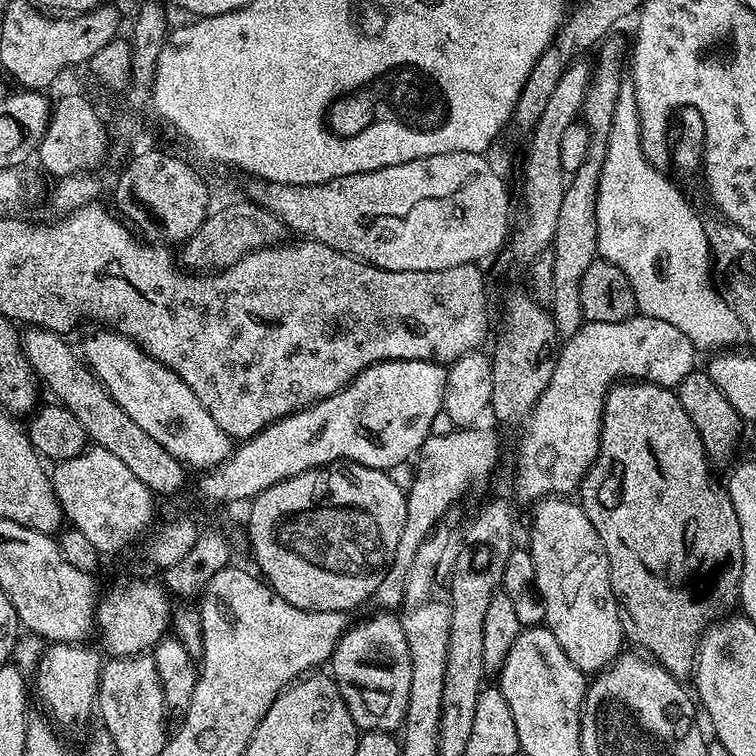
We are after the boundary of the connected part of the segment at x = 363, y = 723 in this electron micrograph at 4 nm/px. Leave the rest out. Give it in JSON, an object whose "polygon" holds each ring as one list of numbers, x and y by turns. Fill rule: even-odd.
{"polygon":[[384,610,377,613,373,620,357,628,356,625,349,627,336,641,330,672,357,729,364,732,395,733,403,725,404,715,408,712,412,659,399,615]]}

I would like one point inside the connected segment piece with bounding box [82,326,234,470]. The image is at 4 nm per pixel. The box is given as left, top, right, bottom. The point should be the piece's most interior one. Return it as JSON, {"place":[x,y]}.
{"place":[151,393]}

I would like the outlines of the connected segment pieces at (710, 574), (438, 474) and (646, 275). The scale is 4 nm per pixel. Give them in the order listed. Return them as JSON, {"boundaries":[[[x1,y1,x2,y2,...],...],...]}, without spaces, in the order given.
{"boundaries":[[[617,382,608,389,608,395,604,398,604,413,600,427,600,449,595,462,590,465,588,473,582,478,578,489,578,503,586,518,590,518,590,526,598,530,598,538,606,550,608,577,616,604,620,608,618,618,622,622,625,641,643,650,651,659,673,674,680,674,683,668,693,667,701,636,708,631,713,622,727,617,737,607,740,599,740,579,744,569,742,526,738,526,738,514,734,514,734,506,728,497,727,487,712,477,711,467,713,468,713,465,706,454,702,438,694,422,690,422,690,414,682,410,682,402,673,389,647,382]],[[484,426,461,428,450,434,441,436,427,435,420,447,416,464,416,477,412,485,407,485,408,513,406,526,402,526,402,538,398,542,398,550,394,550,394,562,386,570,380,583,378,593,379,607,384,610,396,610,404,603,404,579,410,570,410,562,414,562,414,554,418,546,427,538,432,529,441,523,440,520,460,500,460,495,475,480,488,476,496,464,496,455,500,452,500,440]],[[621,79,618,106,614,110,614,122,610,126,606,146,606,162,602,162,602,178,598,178,596,251,599,259,610,261,626,274,626,278,630,278,630,286,634,286,637,309,643,315,658,318,662,322,670,322,670,326,678,326,678,330,682,330,682,334,690,338,690,342,697,350,727,349,735,345,732,343,736,339,741,339,740,319,722,295,721,289,717,285,716,288,712,285,714,268,710,263,702,216,692,209,691,202,664,175,661,169,655,168,644,156,634,86,631,79]]]}

